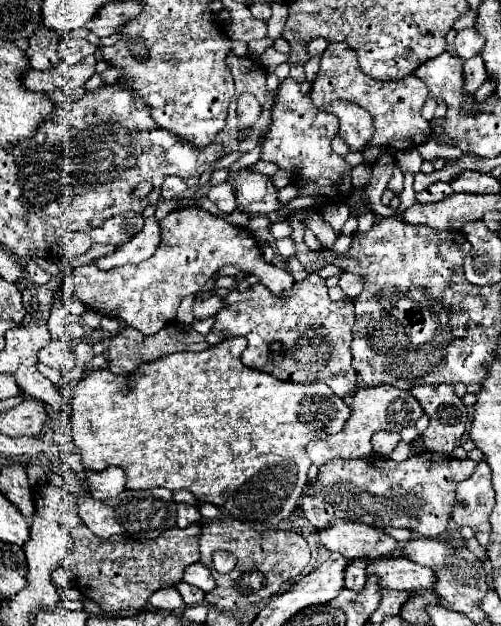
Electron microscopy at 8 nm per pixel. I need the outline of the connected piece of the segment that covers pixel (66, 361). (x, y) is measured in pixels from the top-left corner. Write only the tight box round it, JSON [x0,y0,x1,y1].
[39,340,75,374]

